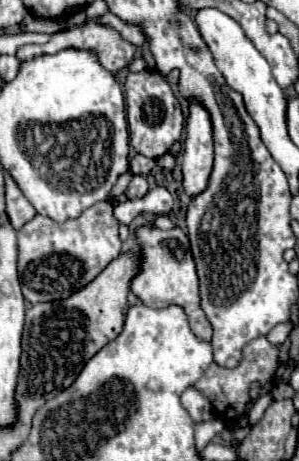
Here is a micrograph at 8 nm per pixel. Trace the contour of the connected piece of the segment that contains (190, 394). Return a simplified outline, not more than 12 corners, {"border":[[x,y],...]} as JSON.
{"border":[[186,388],[184,408],[194,422],[212,418],[214,404],[198,388]]}

